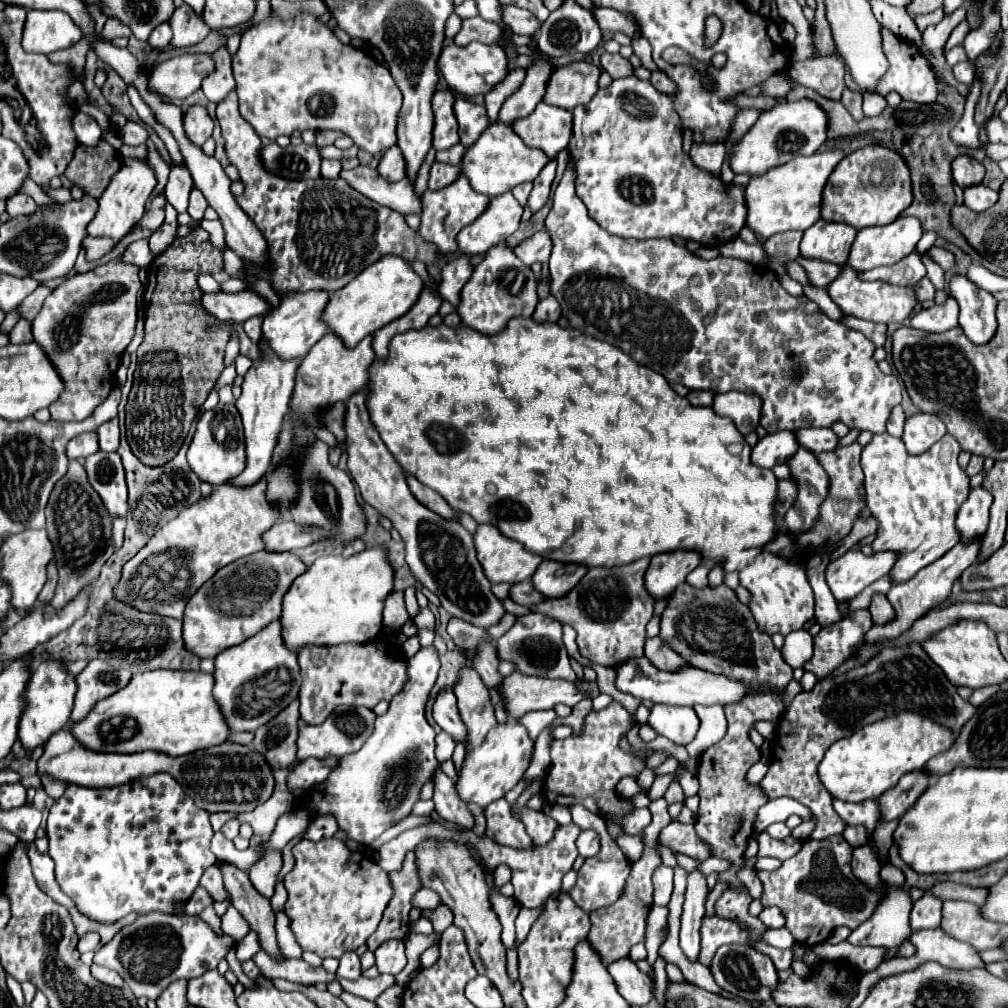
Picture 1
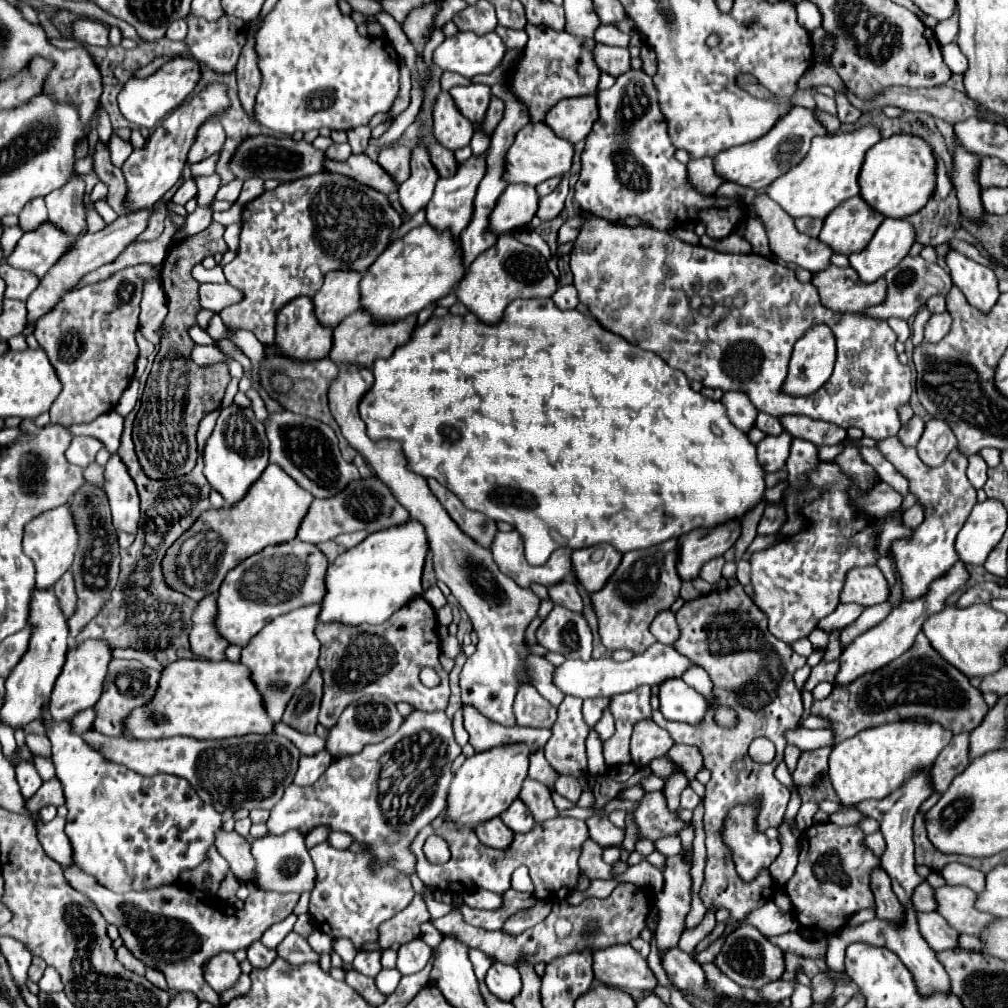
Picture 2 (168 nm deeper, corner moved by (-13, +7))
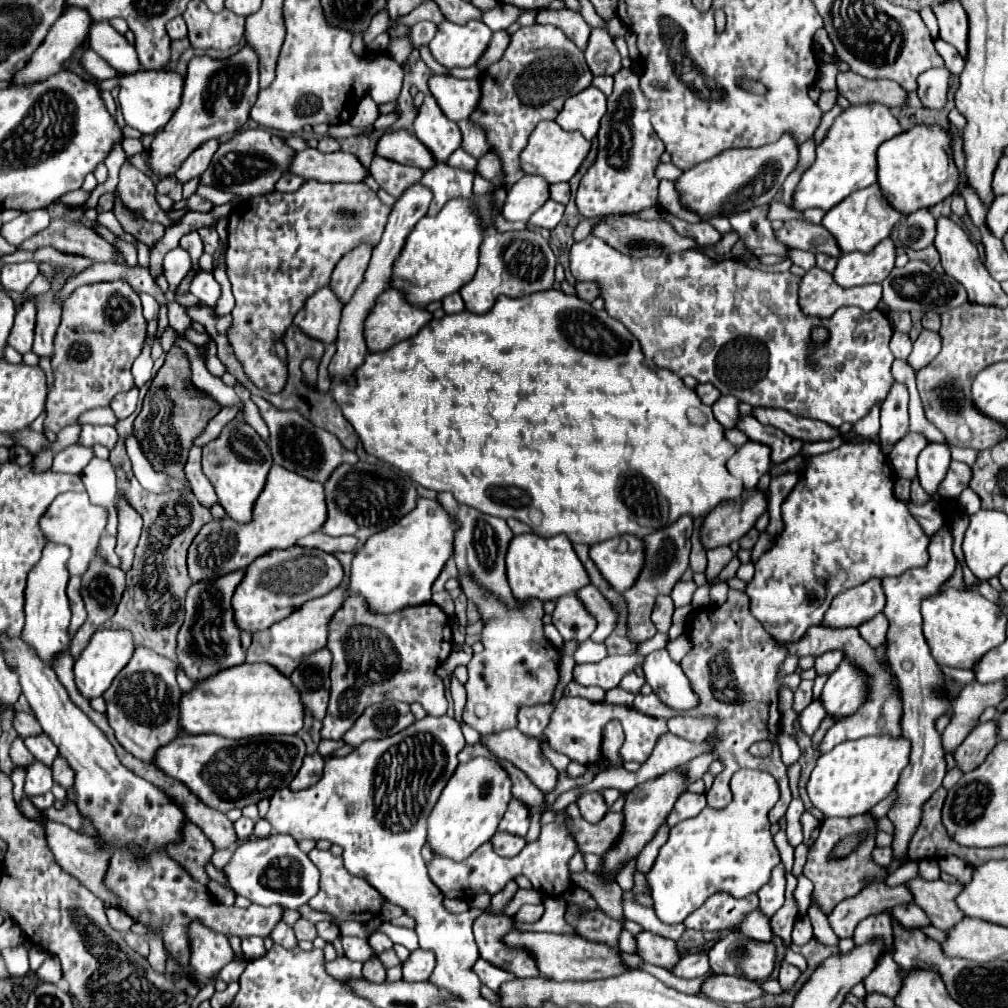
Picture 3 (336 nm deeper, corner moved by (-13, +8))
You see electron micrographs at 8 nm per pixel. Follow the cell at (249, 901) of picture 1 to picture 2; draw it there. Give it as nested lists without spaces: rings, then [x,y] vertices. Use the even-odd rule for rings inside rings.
[[[221,829],[217,833],[215,847],[227,859],[227,863],[229,863],[233,875],[239,879],[239,883],[247,887],[247,877],[251,877],[251,869],[255,869],[255,859],[251,857],[251,845],[247,843],[247,839],[237,835],[235,831],[225,833]]]

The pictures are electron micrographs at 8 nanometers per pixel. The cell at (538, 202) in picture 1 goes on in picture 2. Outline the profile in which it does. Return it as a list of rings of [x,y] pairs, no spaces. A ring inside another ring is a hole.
[[[563,175],[561,181],[559,181],[559,189],[555,189],[553,193],[549,193],[547,197],[541,197],[537,215],[539,215],[543,221],[551,221],[553,217],[557,217],[557,215],[561,213],[563,203],[565,203],[565,197],[567,197],[567,193],[569,193],[567,181],[569,181],[569,175]]]

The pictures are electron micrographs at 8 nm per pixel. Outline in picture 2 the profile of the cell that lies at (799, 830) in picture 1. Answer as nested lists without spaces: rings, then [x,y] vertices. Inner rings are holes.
[[[841,805],[839,811],[829,815],[829,821],[835,823],[835,825],[851,825],[851,823],[859,823],[861,819],[863,819],[863,815],[859,811],[855,811],[851,807],[845,807],[845,805]]]

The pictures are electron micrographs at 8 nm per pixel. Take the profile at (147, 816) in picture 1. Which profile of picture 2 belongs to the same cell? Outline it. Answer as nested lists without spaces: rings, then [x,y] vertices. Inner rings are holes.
[[[45,711],[43,723],[49,727],[53,765],[57,779],[63,783],[65,805],[69,809],[65,833],[73,847],[73,861],[79,869],[83,869],[83,873],[93,875],[113,893],[129,893],[173,885],[179,881],[181,871],[195,869],[207,861],[207,851],[213,847],[215,833],[219,833],[223,821],[219,811],[213,805],[203,803],[187,781],[167,773],[143,777],[123,765],[113,765],[93,751],[79,735],[73,735],[69,721],[55,723]]]

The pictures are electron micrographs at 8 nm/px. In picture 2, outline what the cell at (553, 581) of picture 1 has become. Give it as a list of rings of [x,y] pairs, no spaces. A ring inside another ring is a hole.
[[[595,545],[587,549],[573,551],[571,567],[579,585],[589,593],[595,593],[605,585],[609,575],[617,569],[621,553],[611,549],[611,545]]]

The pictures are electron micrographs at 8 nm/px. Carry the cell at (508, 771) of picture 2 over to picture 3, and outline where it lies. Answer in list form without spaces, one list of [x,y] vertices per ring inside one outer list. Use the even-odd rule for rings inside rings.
[[[473,758],[467,764],[459,764],[427,818],[427,844],[431,852],[455,862],[469,858],[497,832],[499,820],[503,818],[509,800],[511,780],[495,760]]]

